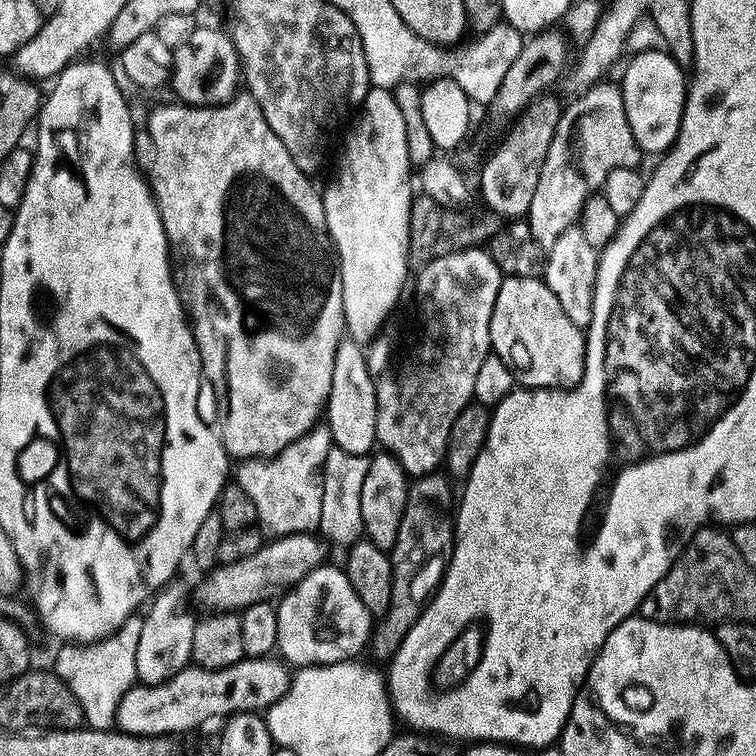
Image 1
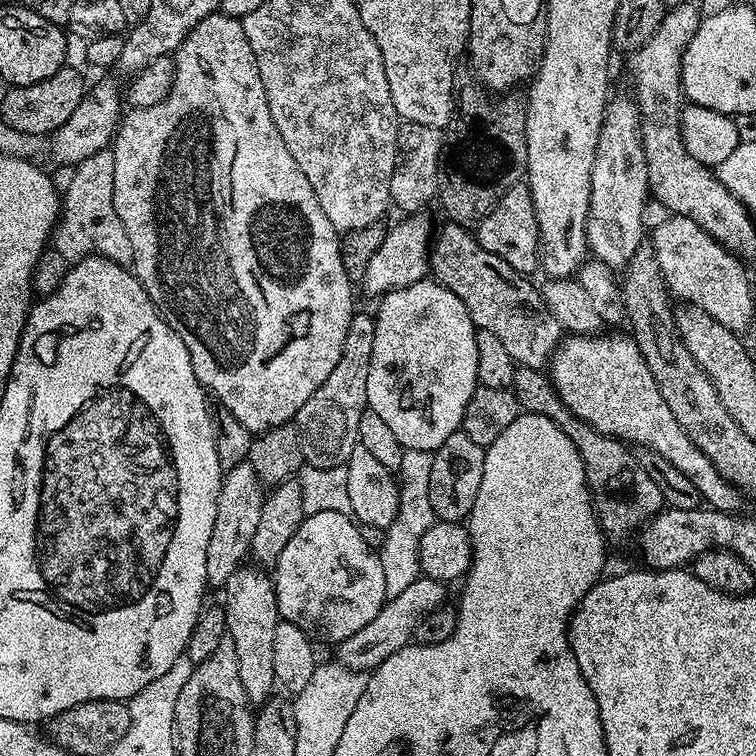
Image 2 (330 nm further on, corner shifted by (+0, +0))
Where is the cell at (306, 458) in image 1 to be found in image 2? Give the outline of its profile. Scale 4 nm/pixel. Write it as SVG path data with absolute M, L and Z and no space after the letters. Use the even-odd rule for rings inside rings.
M357 311L350 322L350 330L346 330L346 342L342 342L342 358L338 358L338 366L330 373L330 378L306 398L302 410L298 410L294 427L304 455L305 465L318 468L342 467L347 465L352 451L358 446L358 422L368 408L368 395L366 394L366 378L370 374L370 354L374 354L374 326L375 319L364 312Z

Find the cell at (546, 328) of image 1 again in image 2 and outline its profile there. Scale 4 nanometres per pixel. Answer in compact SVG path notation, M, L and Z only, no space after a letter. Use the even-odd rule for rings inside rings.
M568 334L561 339L560 345L552 351L552 358L546 365L547 375L550 377L553 387L556 388L557 395L562 402L571 410L582 422L586 422L595 432L600 432L603 436L613 436L615 440L623 440L629 446L654 454L662 454L670 462L670 466L678 466L694 486L698 486L701 501L707 507L716 508L719 512L739 513L740 508L746 503L743 492L726 482L718 470L714 470L714 464L678 426L678 418L674 418L670 406L666 406L666 398L658 390L658 382L654 382L654 374L650 374L650 366L646 366L646 358L642 358L642 350L638 350L635 340L631 335L624 336L604 336L597 334L594 336L577 336Z

